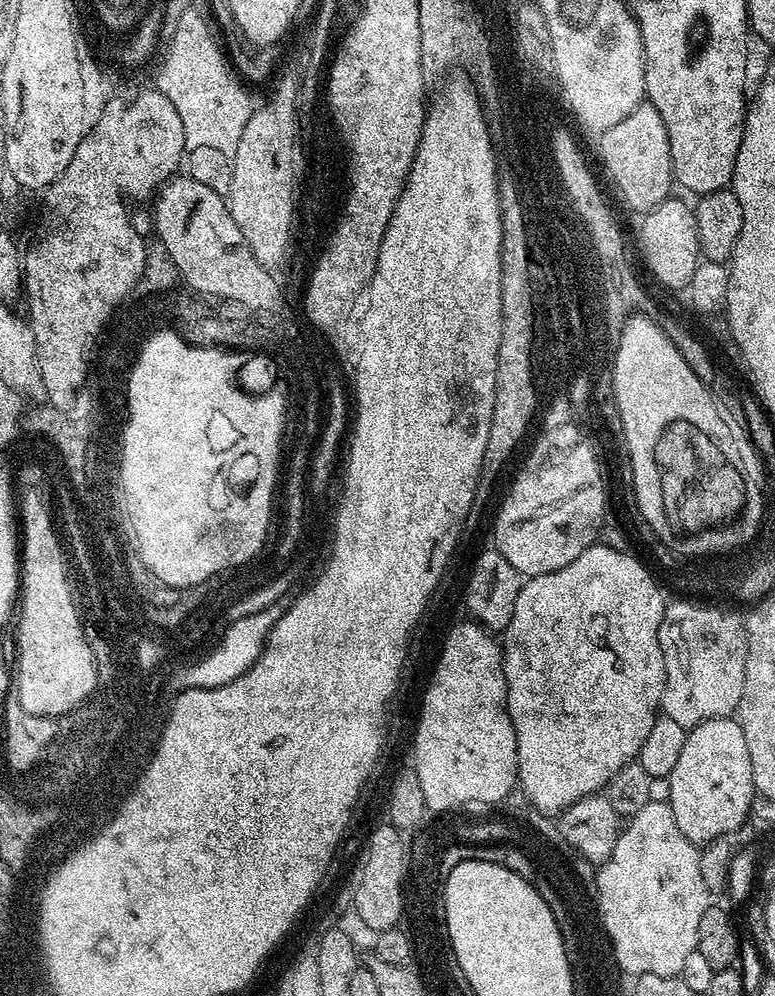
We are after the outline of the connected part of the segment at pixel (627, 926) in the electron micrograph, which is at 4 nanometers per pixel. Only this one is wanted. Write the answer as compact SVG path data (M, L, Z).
M667 803L647 804L631 816L627 835L616 849L613 864L604 868L600 890L604 920L615 937L621 964L629 977L639 978L646 974L679 977L686 958L696 950L698 922L702 922L702 914L710 906L710 893L702 882L697 845L691 844L686 834L678 830L678 822L674 822L674 814Z

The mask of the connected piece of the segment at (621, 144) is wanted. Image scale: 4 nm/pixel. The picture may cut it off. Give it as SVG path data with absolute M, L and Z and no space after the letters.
M641 103L640 107L626 114L618 126L610 126L610 130L599 133L600 156L604 159L604 168L612 175L620 196L639 214L647 214L657 208L661 202L669 199L671 188L674 188L672 175L672 159L670 158L670 138L666 134L666 126L662 122L662 114L650 103Z

